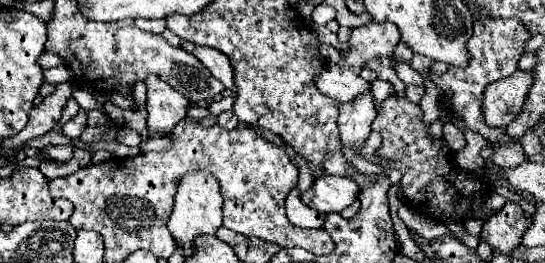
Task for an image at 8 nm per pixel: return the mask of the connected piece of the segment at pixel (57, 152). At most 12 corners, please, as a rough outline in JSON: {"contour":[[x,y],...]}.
{"contour":[[47,145],[42,153],[59,162],[72,158],[73,147]]}

